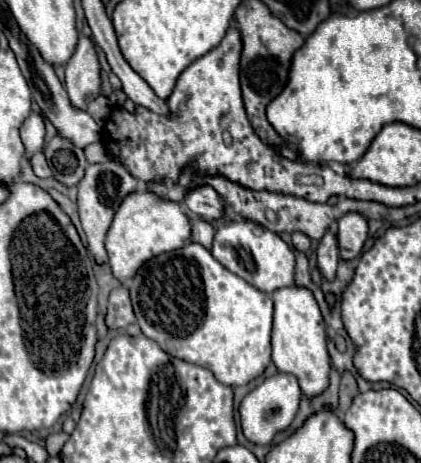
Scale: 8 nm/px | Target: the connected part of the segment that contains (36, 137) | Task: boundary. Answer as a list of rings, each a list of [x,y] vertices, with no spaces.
[[[31,112],[31,116],[21,126],[21,140],[25,144],[25,158],[31,158],[33,154],[41,152],[45,142],[45,124],[41,114]]]

